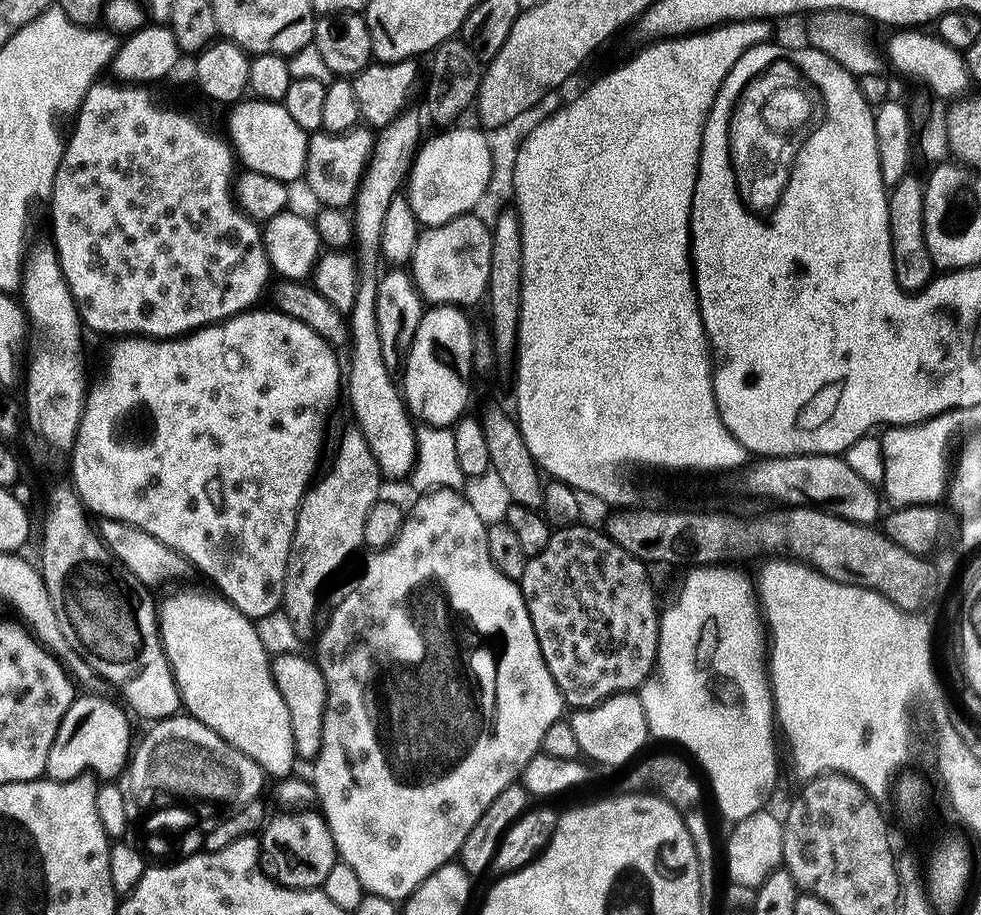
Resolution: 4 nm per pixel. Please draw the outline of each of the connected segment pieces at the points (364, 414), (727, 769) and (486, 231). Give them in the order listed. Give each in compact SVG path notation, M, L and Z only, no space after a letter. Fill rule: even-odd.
M413 114L398 117L389 128L379 133L376 153L368 164L368 172L360 183L360 192L354 205L355 243L360 246L359 259L362 261L358 302L350 314L352 369L346 372L346 400L352 403L356 415L355 427L366 438L370 450L380 467L380 473L389 481L411 477L416 469L416 433L413 417L401 389L392 381L392 372L384 361L386 345L378 334L378 290L381 277L376 276L376 259L381 259L380 243L382 226L390 206L401 195L410 175L418 149L421 147L420 120Z
M704 566L699 570L692 570L684 580L684 589L680 592L680 600L676 600L672 605L667 605L660 618L660 659L658 661L658 675L649 680L638 695L642 706L646 710L646 722L649 733L660 740L665 740L668 744L681 744L685 748L683 751L702 769L703 775L708 775L707 783L710 785L710 792L716 795L716 804L720 807L720 812L726 819L736 825L744 818L759 811L767 809L772 800L772 795L776 792L776 787L780 784L780 760L776 757L776 736L778 740L778 721L776 719L776 701L772 699L772 682L770 679L770 664L766 659L770 644L766 639L766 621L760 611L758 599L758 588L744 572L739 572L736 568L724 568L728 566Z
M469 214L446 226L421 231L410 271L425 305L472 310L475 304L485 303L493 262L492 229Z

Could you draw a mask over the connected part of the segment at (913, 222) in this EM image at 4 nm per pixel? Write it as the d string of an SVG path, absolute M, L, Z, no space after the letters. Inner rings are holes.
M909 174L902 183L891 189L888 198L894 274L900 289L909 294L919 294L924 288L927 288L938 272L936 265L932 262L932 255L926 242L924 190L925 185L922 180L919 180L916 174Z

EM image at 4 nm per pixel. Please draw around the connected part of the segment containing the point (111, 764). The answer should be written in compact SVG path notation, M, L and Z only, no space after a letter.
M100 694L77 695L50 750L47 779L65 784L80 776L95 774L101 781L112 782L129 767L134 751L132 724L128 721L129 713L119 703L111 704L104 699L108 698Z

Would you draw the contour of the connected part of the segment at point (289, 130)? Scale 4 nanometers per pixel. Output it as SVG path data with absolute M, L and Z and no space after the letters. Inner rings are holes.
M248 98L229 112L232 113L228 116L227 135L239 163L247 171L266 174L266 178L281 180L289 186L295 185L295 180L305 179L309 133L304 132L294 118L290 118L290 110L286 110L283 103L271 104L268 100Z

